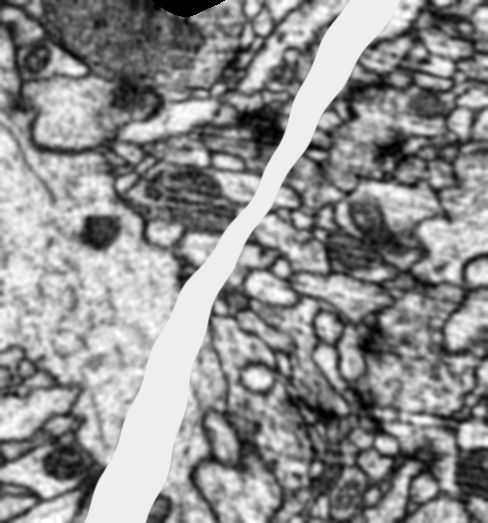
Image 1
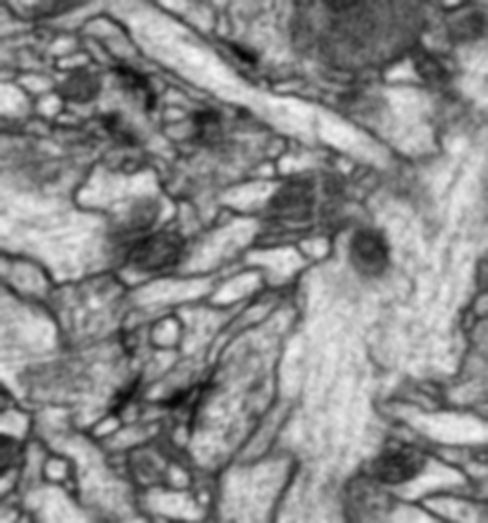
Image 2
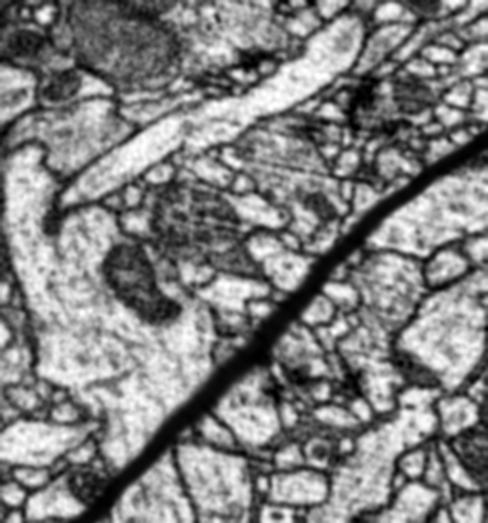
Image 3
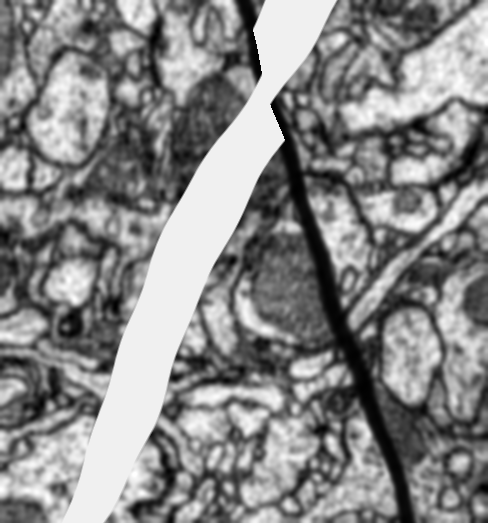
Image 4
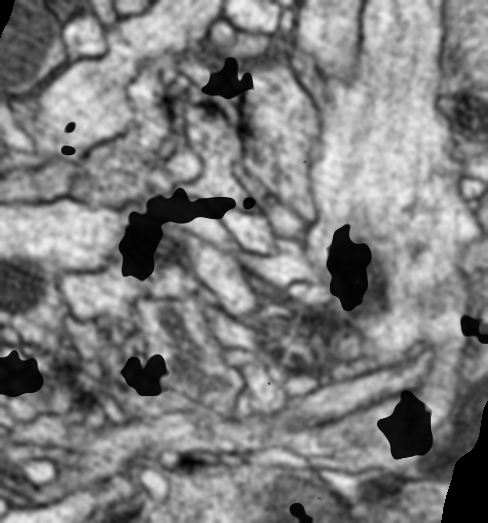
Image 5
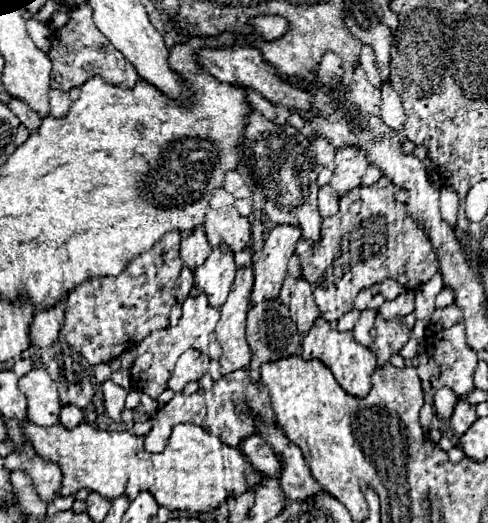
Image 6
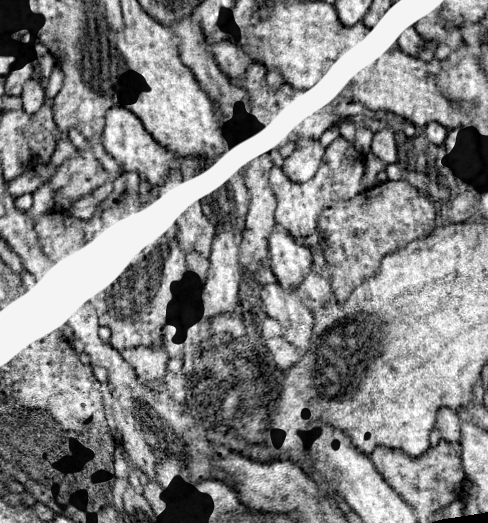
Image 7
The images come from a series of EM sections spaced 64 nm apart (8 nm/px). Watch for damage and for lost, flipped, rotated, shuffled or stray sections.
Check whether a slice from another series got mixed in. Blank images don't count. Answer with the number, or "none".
4

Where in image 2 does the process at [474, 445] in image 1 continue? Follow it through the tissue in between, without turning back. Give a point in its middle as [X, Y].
[13, 422]

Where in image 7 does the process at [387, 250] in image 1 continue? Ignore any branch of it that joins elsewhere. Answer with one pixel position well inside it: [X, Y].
[132, 145]

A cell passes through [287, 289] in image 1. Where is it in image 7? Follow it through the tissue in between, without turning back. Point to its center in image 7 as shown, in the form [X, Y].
[290, 260]

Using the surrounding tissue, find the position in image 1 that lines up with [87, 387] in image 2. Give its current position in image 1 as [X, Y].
[405, 394]

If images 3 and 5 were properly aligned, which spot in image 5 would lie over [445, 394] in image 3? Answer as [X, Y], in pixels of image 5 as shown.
[87, 62]

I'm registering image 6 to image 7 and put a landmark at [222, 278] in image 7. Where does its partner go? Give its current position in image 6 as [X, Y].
[278, 250]

